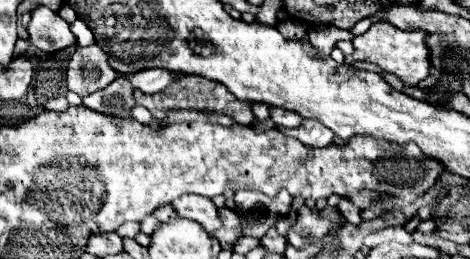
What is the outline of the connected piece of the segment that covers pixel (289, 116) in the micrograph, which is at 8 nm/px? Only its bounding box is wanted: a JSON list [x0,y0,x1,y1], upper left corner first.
[270,107,304,127]

